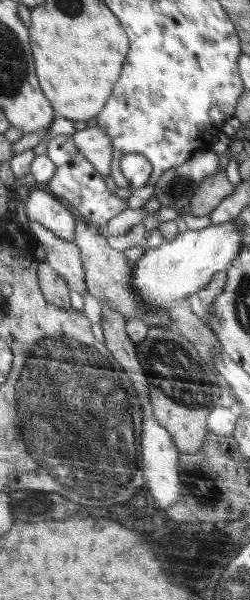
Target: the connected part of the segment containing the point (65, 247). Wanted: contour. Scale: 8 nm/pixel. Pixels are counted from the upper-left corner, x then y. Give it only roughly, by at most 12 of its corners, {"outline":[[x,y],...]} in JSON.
{"outline":[[29,221],[46,263],[68,288],[88,294],[81,251]]}

